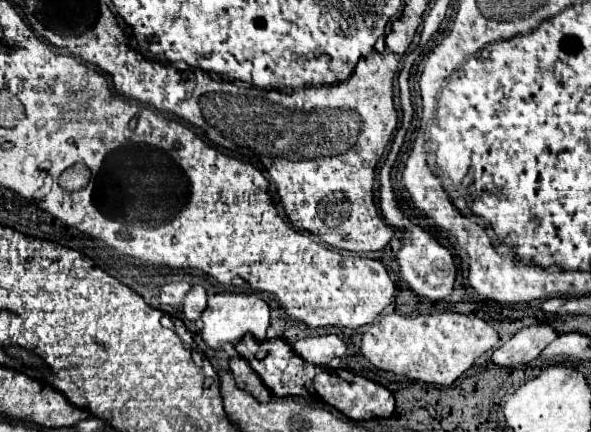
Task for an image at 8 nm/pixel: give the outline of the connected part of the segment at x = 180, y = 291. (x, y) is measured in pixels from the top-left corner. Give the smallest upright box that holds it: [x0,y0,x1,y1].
[161,281,191,307]

